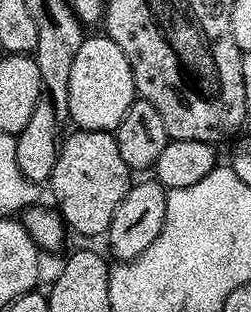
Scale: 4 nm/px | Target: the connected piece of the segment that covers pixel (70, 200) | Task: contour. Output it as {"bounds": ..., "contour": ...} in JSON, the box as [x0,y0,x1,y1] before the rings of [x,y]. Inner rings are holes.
{"bounds":[50,128,130,238],"contour":[[[79,128],[73,129],[73,131],[68,139],[65,137],[60,143],[58,160],[54,164],[54,172],[50,179],[52,194],[56,197],[54,206],[60,217],[63,218],[65,227],[71,233],[73,230],[74,233],[85,234],[88,238],[94,237],[95,234],[104,236],[107,235],[110,228],[110,220],[114,220],[114,212],[118,212],[118,204],[122,204],[122,200],[126,196],[130,185],[130,179],[128,179],[130,171],[126,160],[122,160],[121,154],[118,152],[115,133],[107,130],[82,130]]]}

